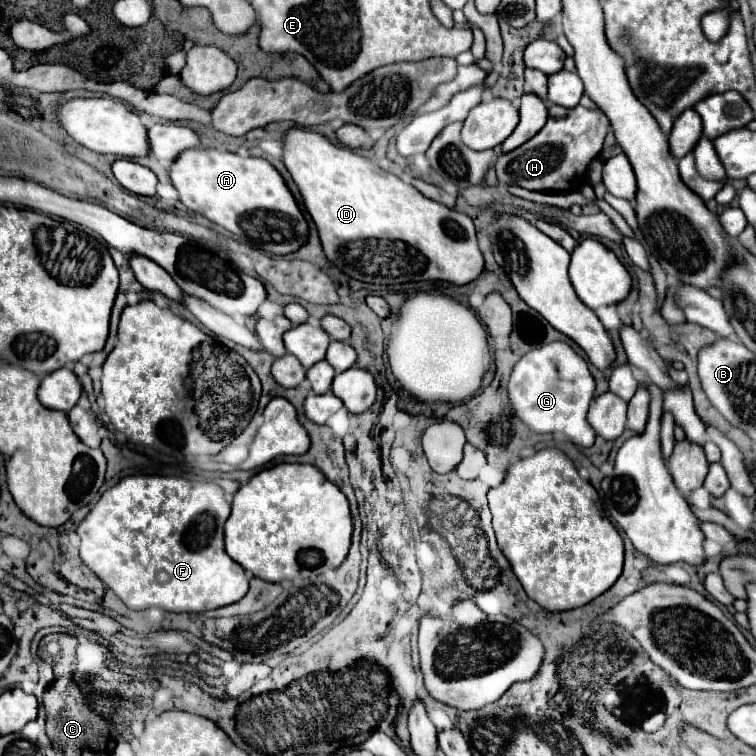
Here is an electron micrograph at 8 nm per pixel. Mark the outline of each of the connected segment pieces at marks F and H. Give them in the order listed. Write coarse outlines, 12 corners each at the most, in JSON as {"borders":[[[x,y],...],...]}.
{"borders":[[[130,475],[78,525],[130,609],[242,599],[220,485]],[[552,105],[500,155],[500,185],[568,193],[586,183],[610,121]]]}

